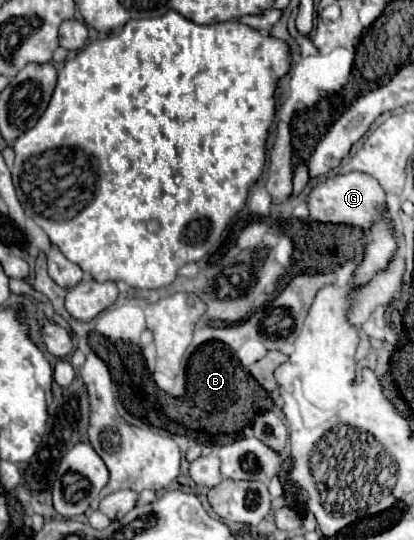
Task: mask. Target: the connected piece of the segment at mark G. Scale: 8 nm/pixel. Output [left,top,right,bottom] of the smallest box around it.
[307,172,385,228]

